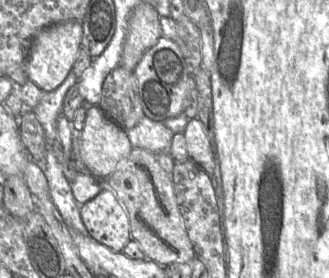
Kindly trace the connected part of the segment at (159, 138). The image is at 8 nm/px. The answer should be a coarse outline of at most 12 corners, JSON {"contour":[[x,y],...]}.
{"contour":[[143,117],[126,131],[134,148],[169,153],[174,133]]}

